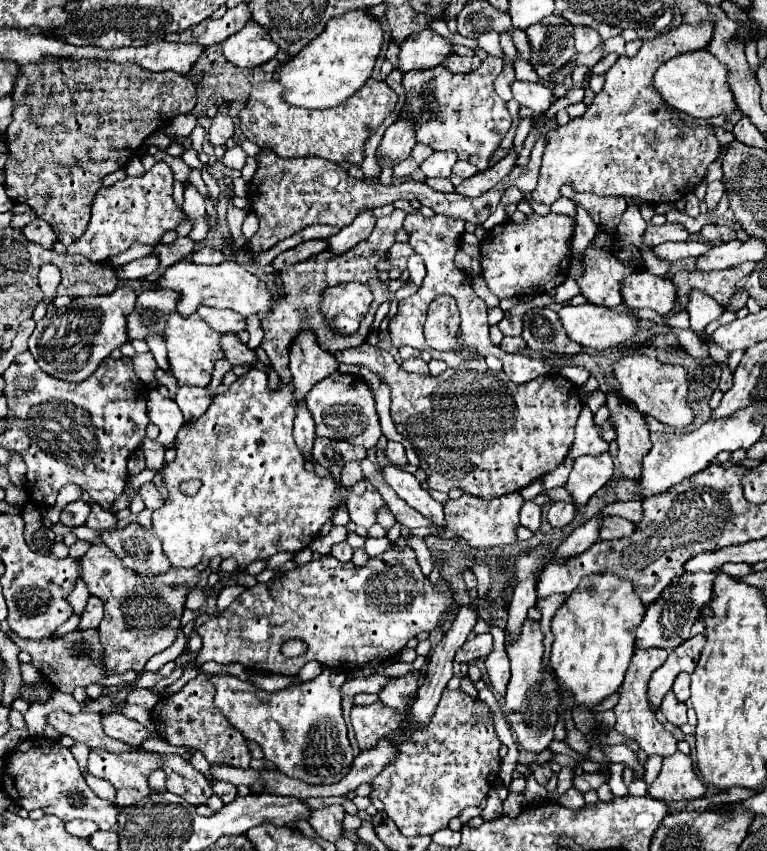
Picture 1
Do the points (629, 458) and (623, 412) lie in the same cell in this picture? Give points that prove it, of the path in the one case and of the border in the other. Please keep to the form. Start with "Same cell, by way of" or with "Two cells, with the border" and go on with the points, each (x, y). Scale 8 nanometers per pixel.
Same cell, by way of (626, 458)

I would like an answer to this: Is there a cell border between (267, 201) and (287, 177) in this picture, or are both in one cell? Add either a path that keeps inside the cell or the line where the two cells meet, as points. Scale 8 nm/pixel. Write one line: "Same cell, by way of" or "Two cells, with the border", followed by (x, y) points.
Same cell, by way of (279, 203)

